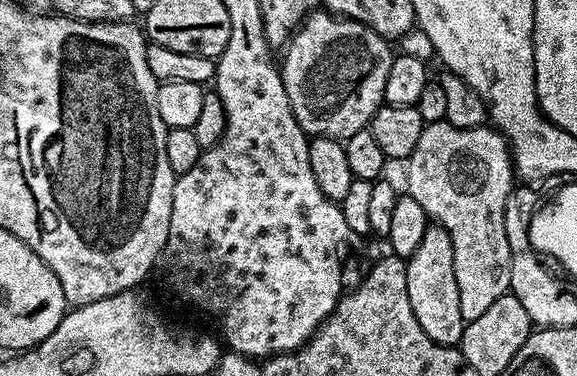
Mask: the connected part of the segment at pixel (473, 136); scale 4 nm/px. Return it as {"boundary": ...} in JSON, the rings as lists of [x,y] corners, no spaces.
{"boundary":[[[448,122],[429,123],[422,129],[422,137],[418,137],[418,145],[414,145],[414,153],[406,160],[408,172],[404,179],[408,182],[406,193],[426,209],[429,220],[437,227],[444,227],[446,233],[450,235],[450,245],[454,247],[454,277],[458,277],[458,305],[462,305],[462,317],[465,323],[474,321],[498,301],[498,297],[509,294],[510,291],[510,241],[506,241],[506,225],[504,224],[504,214],[506,213],[506,201],[508,194],[512,192],[514,186],[514,168],[512,165],[512,153],[507,139],[499,131],[491,126],[475,127],[474,129],[458,129]]]}

